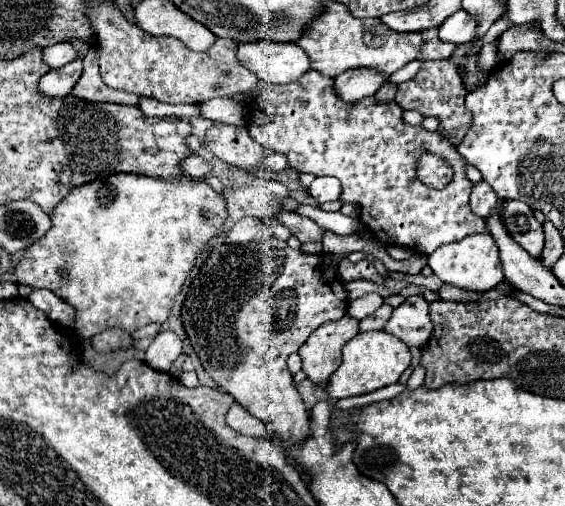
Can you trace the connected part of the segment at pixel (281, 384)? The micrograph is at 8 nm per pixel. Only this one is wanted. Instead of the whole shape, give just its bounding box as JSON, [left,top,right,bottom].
[181,238,349,448]

